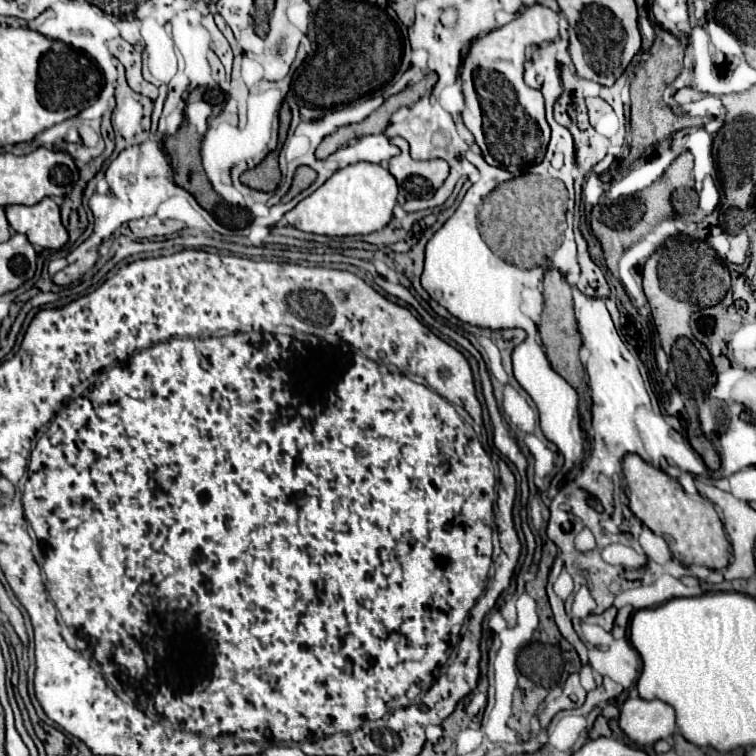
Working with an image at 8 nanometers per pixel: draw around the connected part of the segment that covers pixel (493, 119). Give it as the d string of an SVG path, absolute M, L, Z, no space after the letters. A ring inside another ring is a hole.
M531 5L523 13L519 13L513 21L507 25L489 31L483 37L477 37L471 43L469 55L465 59L465 111L463 111L463 123L473 133L477 145L483 151L483 157L489 165L507 169L511 173L523 173L529 167L543 161L547 143L549 143L549 125L545 121L545 105L541 93L537 89L531 89L523 83L523 63L525 63L525 47L529 45L541 45L547 41L553 41L559 35L559 17L555 11L543 5Z

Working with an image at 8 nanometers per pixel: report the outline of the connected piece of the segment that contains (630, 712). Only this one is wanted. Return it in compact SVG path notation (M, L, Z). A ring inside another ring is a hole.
M633 695L621 707L619 727L637 745L653 745L675 733L675 711L665 701L645 701Z

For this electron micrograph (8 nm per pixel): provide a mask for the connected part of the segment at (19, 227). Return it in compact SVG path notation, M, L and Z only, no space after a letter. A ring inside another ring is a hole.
M49 197L31 207L9 205L5 207L5 213L11 229L27 235L29 243L39 249L61 249L69 239L61 225L59 207Z

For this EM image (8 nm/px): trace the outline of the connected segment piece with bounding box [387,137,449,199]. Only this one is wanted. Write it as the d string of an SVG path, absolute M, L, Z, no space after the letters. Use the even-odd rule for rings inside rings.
M393 137L393 145L401 149L397 157L391 157L387 171L399 183L399 195L403 199L431 199L449 175L449 165L443 159L415 161L409 157L409 145L401 137Z

